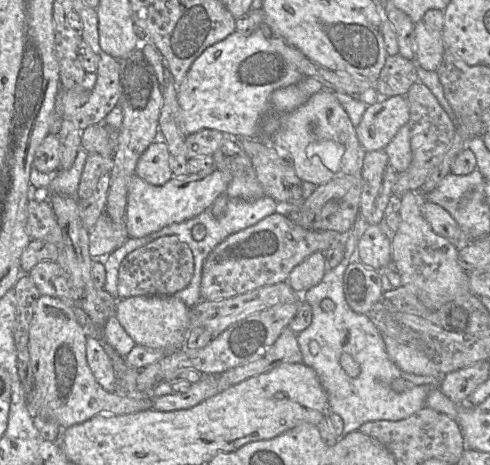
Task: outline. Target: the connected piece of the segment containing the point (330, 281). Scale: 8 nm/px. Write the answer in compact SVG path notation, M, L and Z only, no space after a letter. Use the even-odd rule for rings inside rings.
M358 217L352 229L342 234L345 241L343 260L334 268L326 270L321 282L302 294L303 300L312 308L312 322L297 334L302 363L312 368L327 393L329 409L340 415L344 421L343 435L371 421L404 420L426 406L427 395L432 387L438 388L440 377L421 376L400 370L389 358L383 336L368 315L354 312L345 299L343 275L352 259L359 260L358 240L368 225L362 217ZM324 299L334 302L332 311L324 311L321 302ZM342 354L351 355L360 366L357 377L346 374L340 364ZM403 378L414 385L403 392L394 391L391 383Z

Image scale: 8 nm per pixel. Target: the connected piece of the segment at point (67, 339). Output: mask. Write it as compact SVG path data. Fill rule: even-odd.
M52 296L38 298L27 345L33 372L33 389L27 394L32 419L50 419L63 430L97 415L130 414L152 409L152 391L119 394L108 392L96 381L86 359L86 340L72 305Z

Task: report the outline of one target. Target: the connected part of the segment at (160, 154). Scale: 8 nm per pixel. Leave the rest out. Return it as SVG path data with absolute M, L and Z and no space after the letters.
M152 143L138 160L135 173L145 182L160 186L174 176L169 165L166 143Z

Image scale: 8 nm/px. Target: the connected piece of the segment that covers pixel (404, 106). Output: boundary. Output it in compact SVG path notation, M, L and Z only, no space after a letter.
M406 95L391 96L368 106L356 127L363 150L384 150L399 129L408 123L409 117L410 109Z

